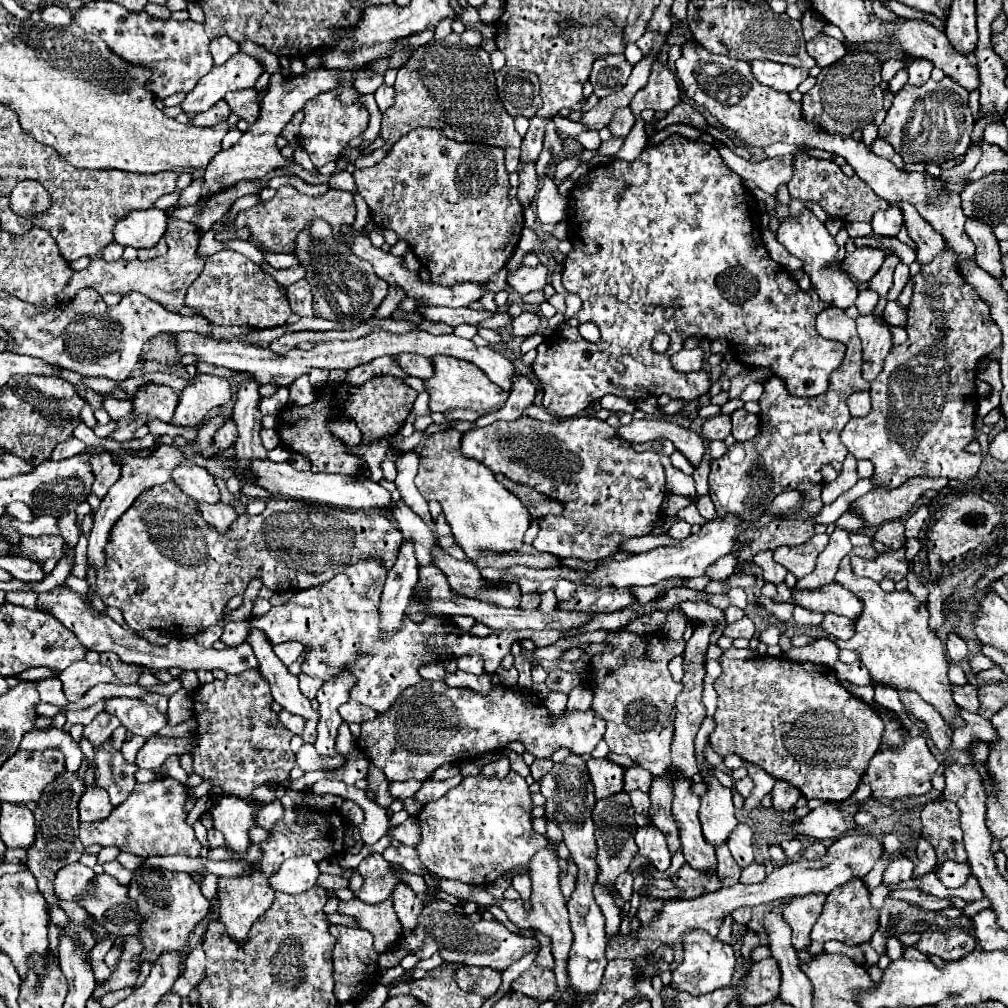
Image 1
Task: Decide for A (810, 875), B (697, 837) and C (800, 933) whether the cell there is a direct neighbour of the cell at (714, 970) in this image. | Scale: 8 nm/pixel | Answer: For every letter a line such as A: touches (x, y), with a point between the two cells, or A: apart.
A: touches (687, 932)
B: apart
C: apart

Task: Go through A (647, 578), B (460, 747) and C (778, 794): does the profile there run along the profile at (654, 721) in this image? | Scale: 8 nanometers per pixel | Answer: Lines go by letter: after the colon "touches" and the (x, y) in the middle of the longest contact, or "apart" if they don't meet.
A: apart
B: touches (602, 718)
C: apart

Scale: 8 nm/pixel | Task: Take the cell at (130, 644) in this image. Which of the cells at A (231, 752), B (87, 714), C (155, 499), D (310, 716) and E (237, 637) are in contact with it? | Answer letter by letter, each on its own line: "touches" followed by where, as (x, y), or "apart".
A: touches (242, 672)
B: apart
C: touches (182, 637)
D: touches (253, 653)
E: touches (237, 644)

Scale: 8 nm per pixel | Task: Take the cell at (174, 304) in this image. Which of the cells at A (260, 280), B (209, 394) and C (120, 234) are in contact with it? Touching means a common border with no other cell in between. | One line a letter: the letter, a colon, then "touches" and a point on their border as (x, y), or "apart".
A: touches (194, 279)
B: apart
C: touches (166, 226)

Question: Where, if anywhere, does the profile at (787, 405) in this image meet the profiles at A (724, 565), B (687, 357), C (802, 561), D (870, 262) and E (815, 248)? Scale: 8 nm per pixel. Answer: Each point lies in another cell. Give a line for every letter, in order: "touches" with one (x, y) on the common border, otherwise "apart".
A: touches (738, 556)
B: apart
C: touches (796, 545)
D: apart
E: touches (836, 308)

